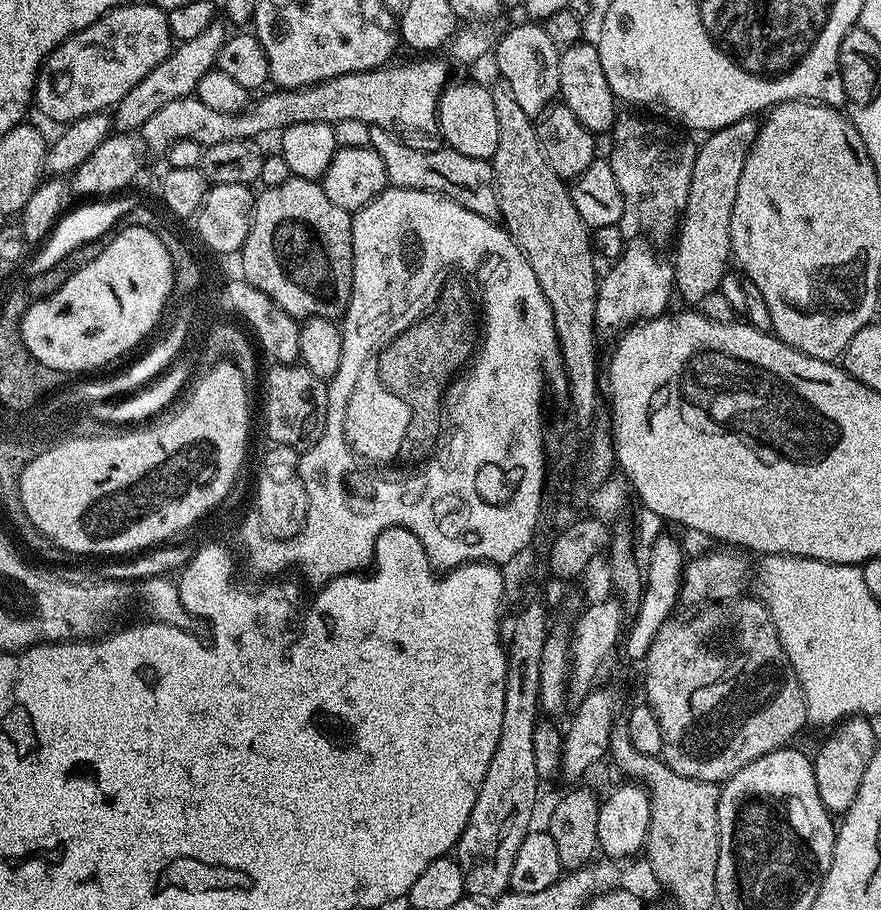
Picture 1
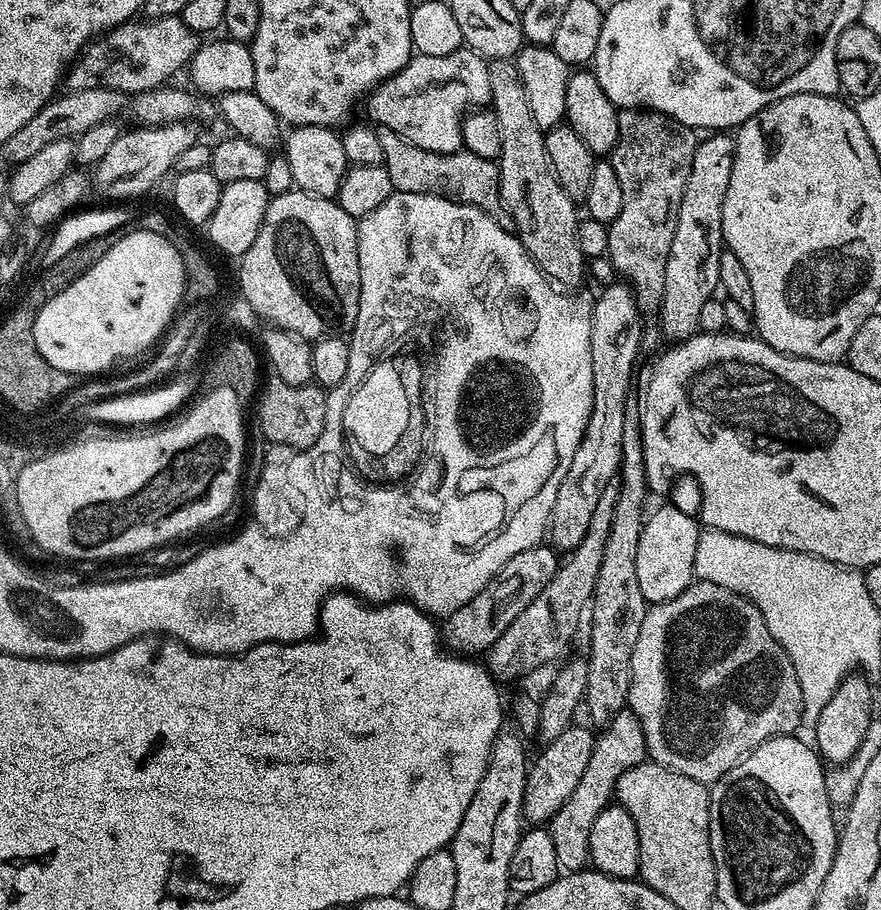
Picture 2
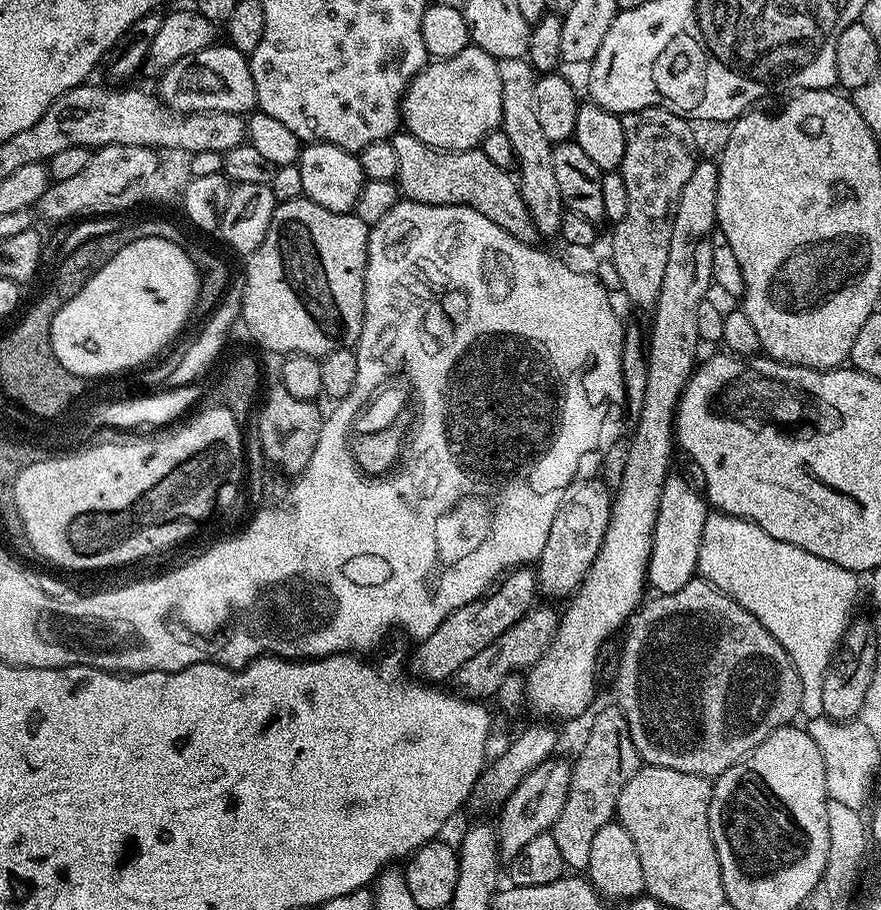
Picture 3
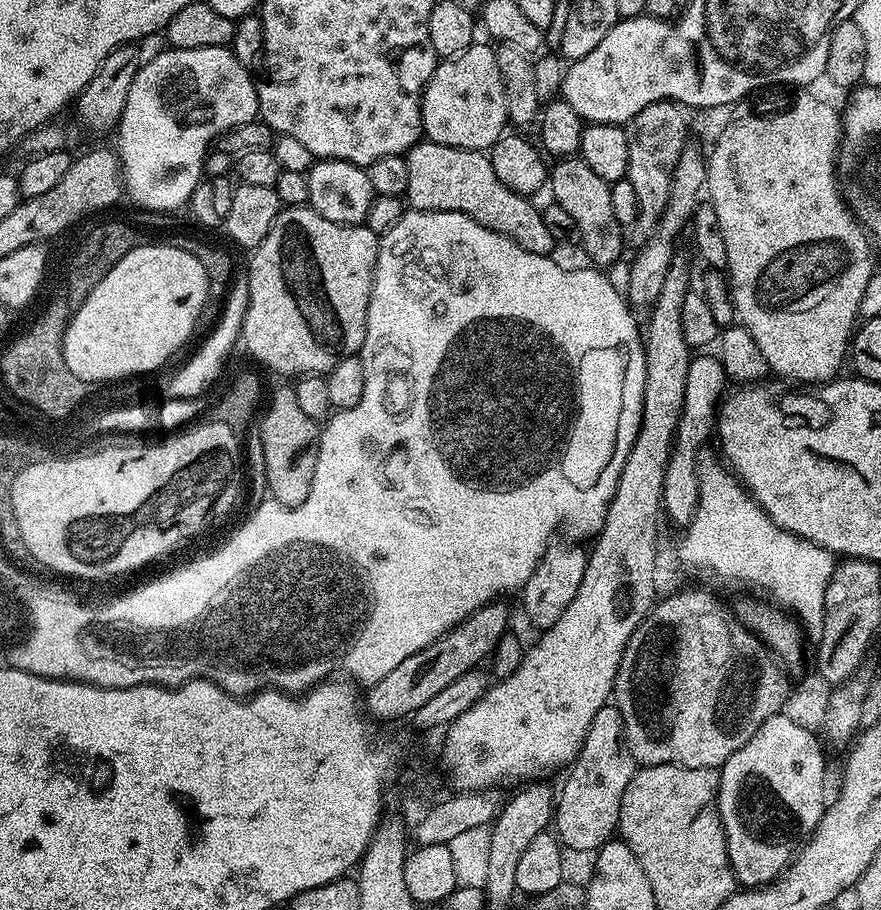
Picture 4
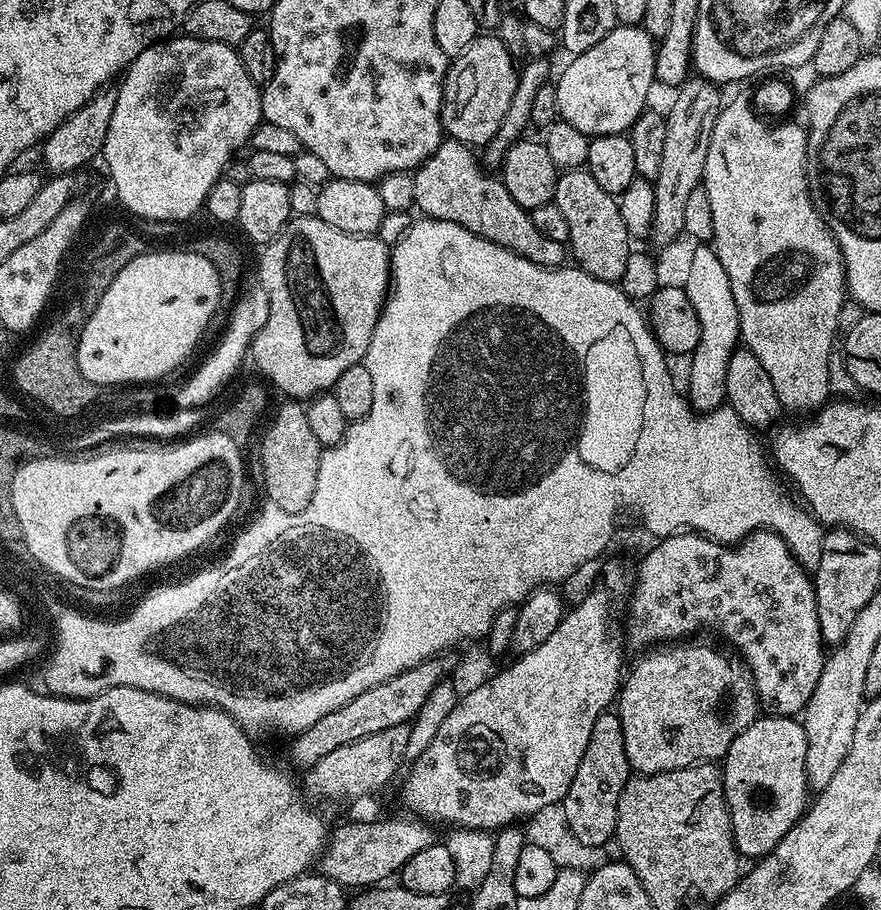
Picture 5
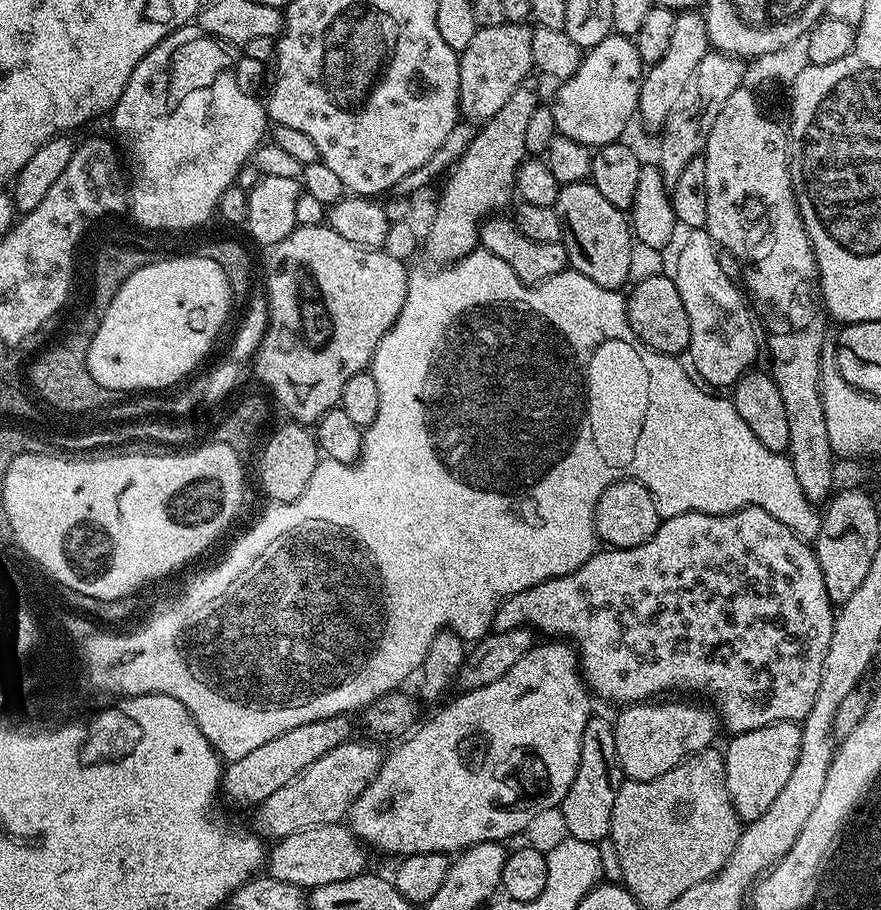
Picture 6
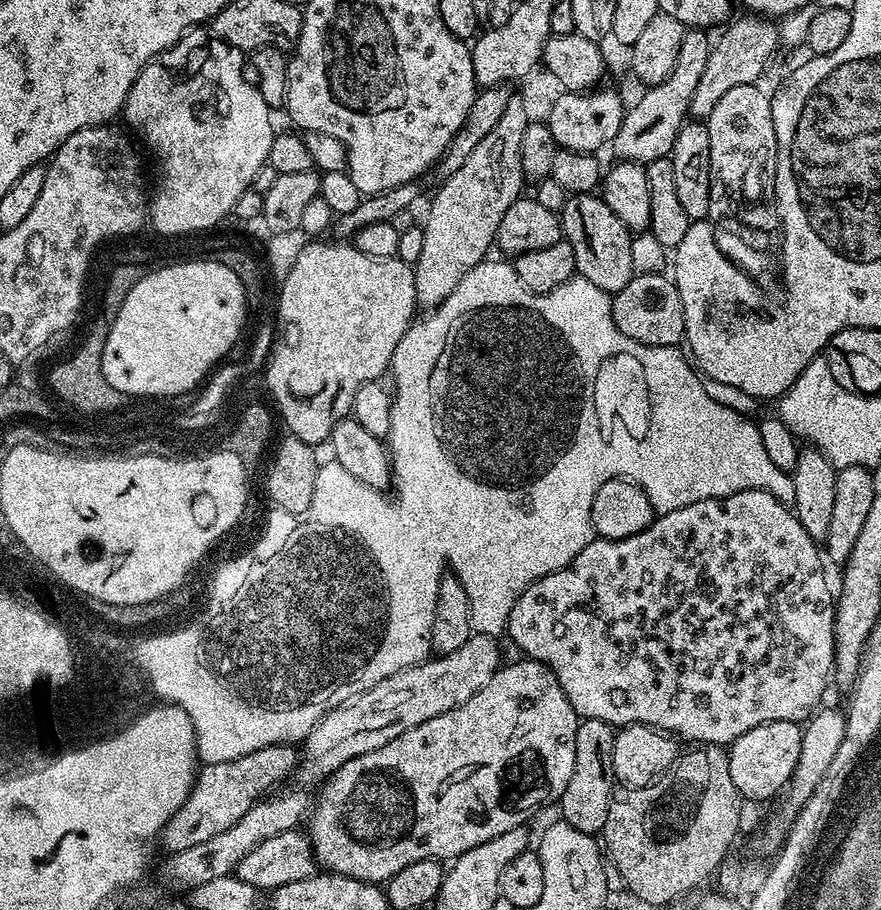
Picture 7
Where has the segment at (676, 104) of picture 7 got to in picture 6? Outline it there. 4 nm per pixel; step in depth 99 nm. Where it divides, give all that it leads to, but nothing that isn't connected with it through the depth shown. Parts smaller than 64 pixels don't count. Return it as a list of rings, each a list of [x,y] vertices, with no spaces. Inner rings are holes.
[[[685,10],[676,13],[674,18],[674,35],[670,38],[669,49],[665,57],[651,65],[646,71],[639,92],[637,113],[640,119],[650,128],[661,129],[674,110],[688,79],[694,74],[698,63],[710,50],[708,43],[708,27],[704,21],[704,13],[700,10]]]

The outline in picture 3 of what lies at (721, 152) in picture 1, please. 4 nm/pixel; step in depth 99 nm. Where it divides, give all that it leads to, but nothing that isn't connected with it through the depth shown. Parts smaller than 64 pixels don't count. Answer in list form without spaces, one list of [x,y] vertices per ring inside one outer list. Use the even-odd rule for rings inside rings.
[[[697,159],[694,174],[682,186],[682,198],[678,198],[678,210],[674,214],[674,230],[670,230],[670,254],[666,254],[666,274],[662,278],[662,290],[658,294],[656,307],[651,309],[652,332],[648,336],[648,373],[646,374],[646,394],[642,398],[642,410],[634,420],[636,429],[632,432],[632,441],[628,444],[628,453],[624,456],[624,469],[620,472],[620,485],[614,488],[612,513],[602,538],[602,546],[586,578],[567,601],[568,609],[563,609],[560,625],[542,658],[533,668],[527,669],[528,702],[527,707],[537,712],[537,717],[580,716],[592,704],[596,696],[596,663],[600,660],[600,651],[604,643],[627,625],[632,613],[639,609],[646,593],[646,573],[648,571],[649,552],[652,549],[652,535],[660,495],[666,478],[670,475],[668,463],[674,452],[674,429],[676,427],[676,405],[680,395],[688,385],[688,379],[698,367],[696,347],[702,344],[698,334],[698,306],[709,295],[708,288],[713,287],[710,258],[712,257],[712,233],[717,231],[716,203],[718,202],[719,163],[715,159]]]

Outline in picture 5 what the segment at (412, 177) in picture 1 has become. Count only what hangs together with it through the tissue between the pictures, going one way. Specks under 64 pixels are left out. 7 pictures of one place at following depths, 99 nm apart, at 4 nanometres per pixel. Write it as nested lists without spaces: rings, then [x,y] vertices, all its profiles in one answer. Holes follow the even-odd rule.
[[[451,138],[441,142],[438,150],[434,150],[434,154],[430,158],[426,158],[424,163],[415,169],[415,207],[417,209],[421,208],[424,211],[421,213],[427,219],[454,222],[458,226],[462,226],[466,230],[470,230],[474,234],[486,238],[490,242],[494,242],[498,246],[502,246],[506,250],[510,250],[514,254],[526,258],[530,262],[534,262],[538,266],[542,266],[543,268],[561,267],[566,260],[565,245],[554,242],[554,238],[546,238],[546,234],[542,234],[542,230],[538,230],[538,226],[534,226],[531,211],[518,206],[518,202],[514,202],[514,198],[510,198],[510,190],[506,190],[504,183],[493,173],[491,176],[490,173],[484,172],[485,165],[481,163],[478,156],[478,161],[476,161],[476,156],[472,152],[475,151],[469,145],[459,144],[459,142]]]

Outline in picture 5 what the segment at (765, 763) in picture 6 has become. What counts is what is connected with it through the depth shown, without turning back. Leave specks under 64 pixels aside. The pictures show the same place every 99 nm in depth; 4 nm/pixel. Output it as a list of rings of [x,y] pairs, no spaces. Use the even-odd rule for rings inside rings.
[[[764,714],[757,718],[734,742],[722,761],[724,773],[724,797],[732,823],[732,837],[736,851],[741,857],[759,858],[764,856],[791,830],[804,815],[810,804],[810,785],[806,774],[806,734],[799,719],[790,716]]]

